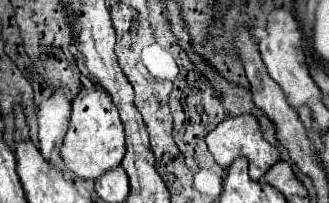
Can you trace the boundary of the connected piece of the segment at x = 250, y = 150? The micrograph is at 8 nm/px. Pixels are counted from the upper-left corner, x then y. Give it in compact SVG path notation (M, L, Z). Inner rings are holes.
M239 115L239 117L221 121L207 135L207 147L221 167L229 167L237 157L245 157L249 161L249 177L251 179L259 179L261 175L265 175L269 171L271 165L275 165L279 161L279 151L263 139L259 123L253 115Z

